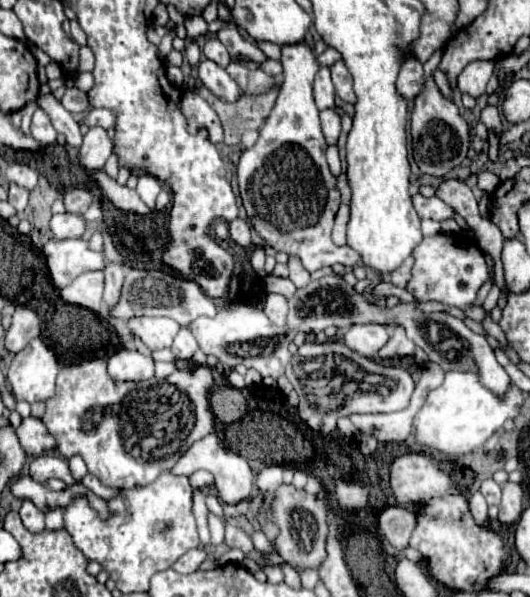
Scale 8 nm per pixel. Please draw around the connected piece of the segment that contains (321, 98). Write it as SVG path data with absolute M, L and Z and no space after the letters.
M321 67L321 69L317 71L315 83L313 83L313 97L317 99L317 107L319 107L319 111L334 108L335 89L329 67Z

